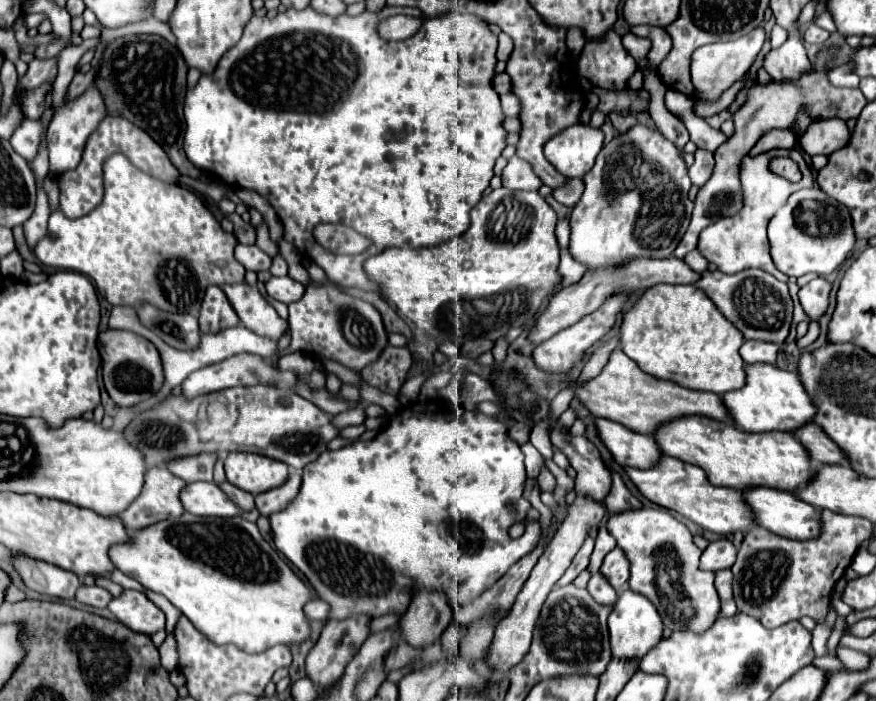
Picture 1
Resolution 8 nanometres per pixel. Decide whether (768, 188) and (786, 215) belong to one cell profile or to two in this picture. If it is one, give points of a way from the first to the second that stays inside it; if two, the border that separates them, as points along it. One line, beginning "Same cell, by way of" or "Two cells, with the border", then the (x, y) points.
Two cells, with the border (788, 277), (780, 270), (777, 270), (771, 258), (768, 225), (771, 218), (777, 213), (777, 210), (787, 203), (791, 194), (815, 186)

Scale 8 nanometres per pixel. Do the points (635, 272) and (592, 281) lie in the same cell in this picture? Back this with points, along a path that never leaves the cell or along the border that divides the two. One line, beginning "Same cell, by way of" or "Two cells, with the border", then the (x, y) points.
Same cell, by way of (614, 278)

